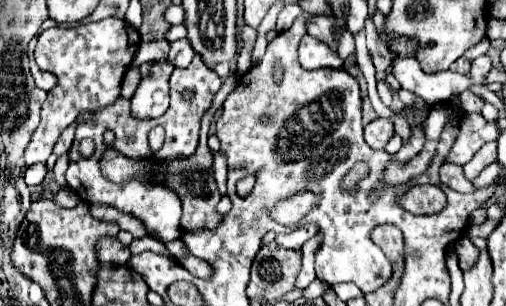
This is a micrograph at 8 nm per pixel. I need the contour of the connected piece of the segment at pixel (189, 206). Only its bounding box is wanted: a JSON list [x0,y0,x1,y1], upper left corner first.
[100,112,222,232]

